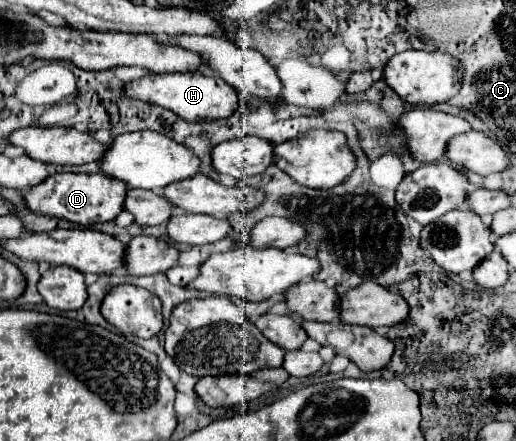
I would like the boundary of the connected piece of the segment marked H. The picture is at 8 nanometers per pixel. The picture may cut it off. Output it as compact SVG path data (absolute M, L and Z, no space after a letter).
M148 73L142 79L128 81L124 91L130 99L138 99L144 103L152 103L164 109L170 109L184 121L214 121L230 117L240 103L238 93L218 75L204 75L204 73Z

